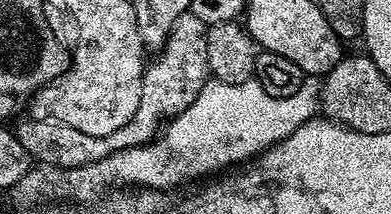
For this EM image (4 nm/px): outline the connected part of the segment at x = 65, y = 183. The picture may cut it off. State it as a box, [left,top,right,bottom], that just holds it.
[57,76,321,197]

